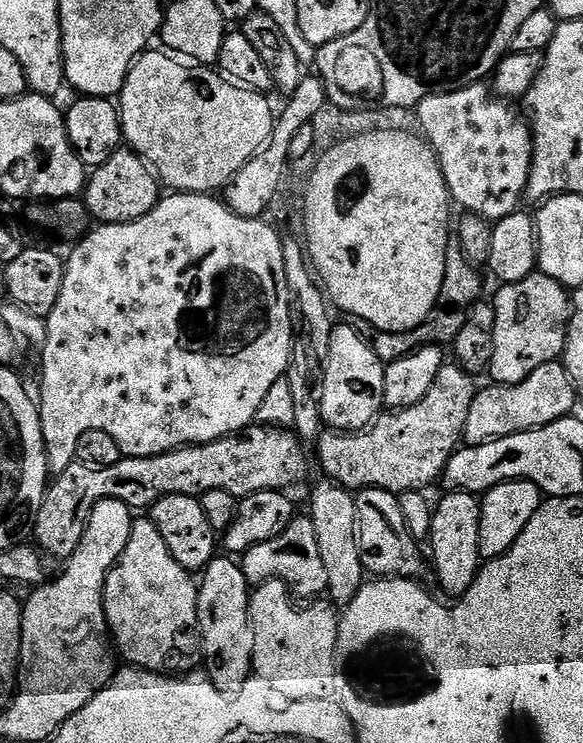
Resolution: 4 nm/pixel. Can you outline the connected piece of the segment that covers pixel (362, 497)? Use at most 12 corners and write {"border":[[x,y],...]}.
{"border":[[395,492],[356,496],[360,553],[376,578],[426,568]]}

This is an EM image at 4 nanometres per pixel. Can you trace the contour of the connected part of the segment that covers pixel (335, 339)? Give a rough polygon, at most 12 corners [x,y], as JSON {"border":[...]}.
{"border":[[347,322],[330,334],[322,414],[358,432],[384,408],[384,370]]}

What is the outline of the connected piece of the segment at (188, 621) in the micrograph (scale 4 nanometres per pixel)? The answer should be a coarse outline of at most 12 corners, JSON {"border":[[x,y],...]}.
{"border":[[151,518],[104,583],[114,648],[179,673],[197,655],[198,584]]}

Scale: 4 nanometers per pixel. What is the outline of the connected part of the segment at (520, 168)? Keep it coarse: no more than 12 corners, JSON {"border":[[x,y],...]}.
{"border":[[487,83],[415,109],[449,197],[514,214],[532,129]]}

